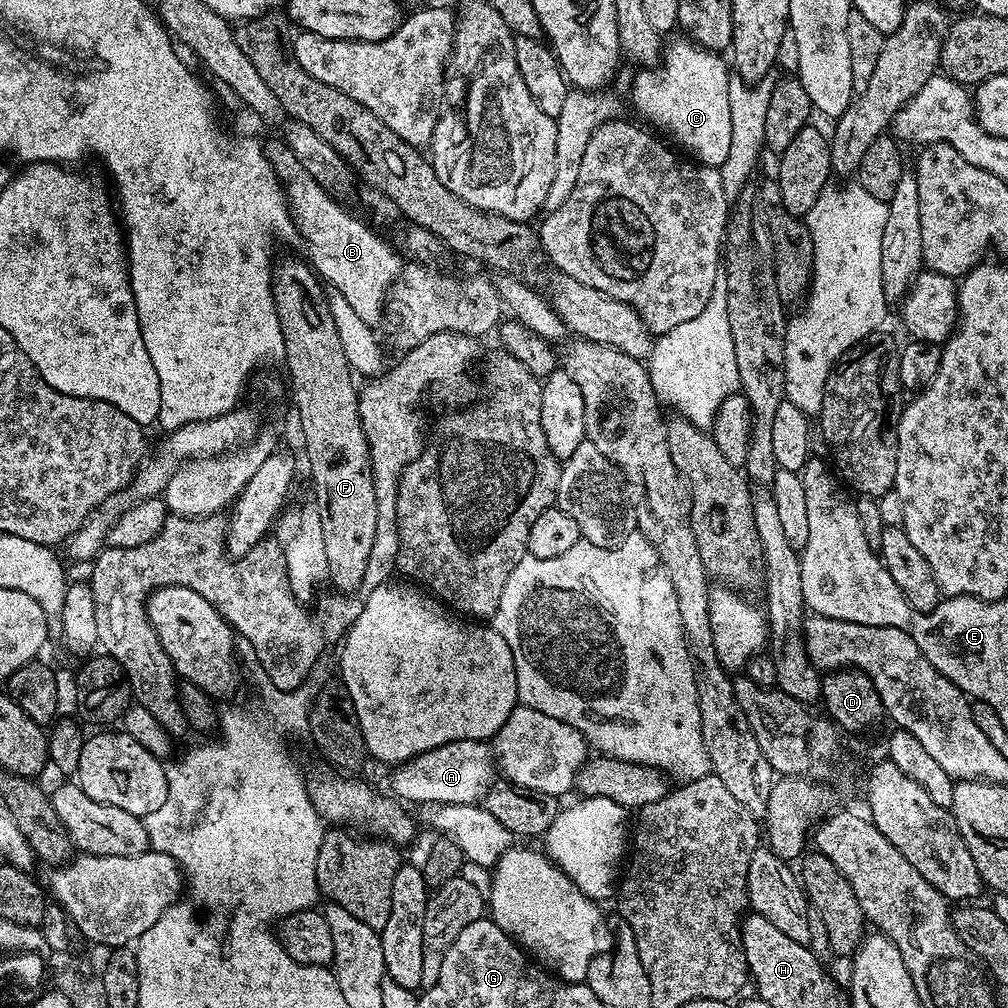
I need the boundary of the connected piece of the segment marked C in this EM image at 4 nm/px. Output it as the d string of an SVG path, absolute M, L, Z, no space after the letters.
M687 38L679 39L663 49L664 65L657 72L637 74L632 100L649 120L647 123L665 128L693 161L719 168L730 154L730 68L723 55L701 48Z

